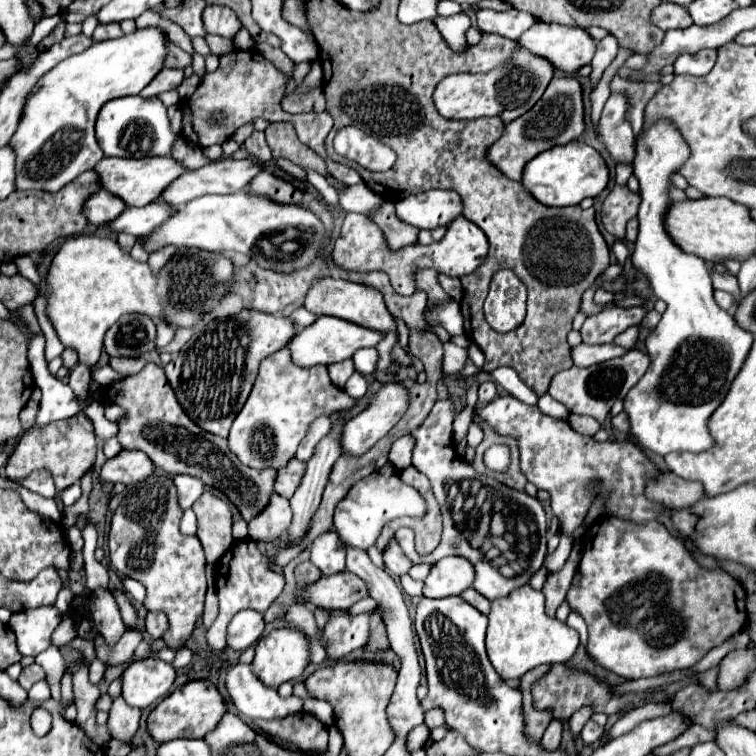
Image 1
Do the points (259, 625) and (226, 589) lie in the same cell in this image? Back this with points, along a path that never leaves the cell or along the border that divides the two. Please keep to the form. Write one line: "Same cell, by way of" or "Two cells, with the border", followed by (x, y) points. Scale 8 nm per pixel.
Two cells, with the border (227, 649), (228, 624), (239, 611), (252, 609), (263, 614)

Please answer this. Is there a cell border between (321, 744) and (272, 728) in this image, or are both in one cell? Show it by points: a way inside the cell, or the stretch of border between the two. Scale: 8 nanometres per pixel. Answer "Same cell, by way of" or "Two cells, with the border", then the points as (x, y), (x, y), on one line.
Same cell, by way of (297, 738)

